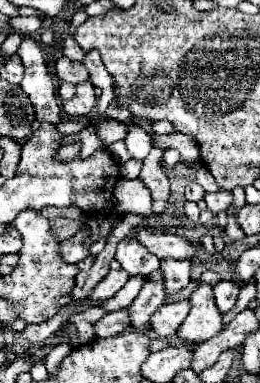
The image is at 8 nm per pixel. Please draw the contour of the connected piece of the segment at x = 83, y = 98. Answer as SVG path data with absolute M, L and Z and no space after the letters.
M92 83L76 85L76 97L72 101L64 101L64 113L68 119L88 117L94 107L96 107L96 95Z

